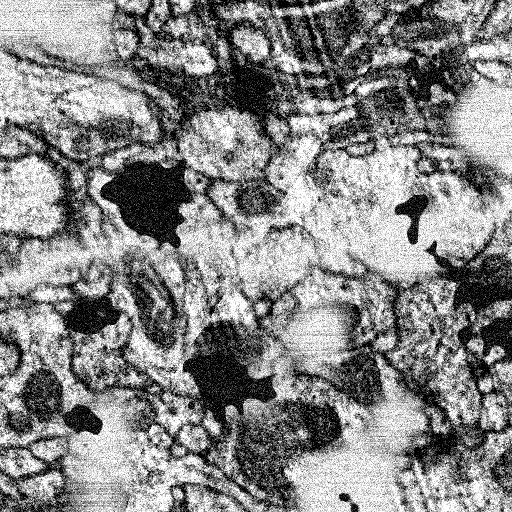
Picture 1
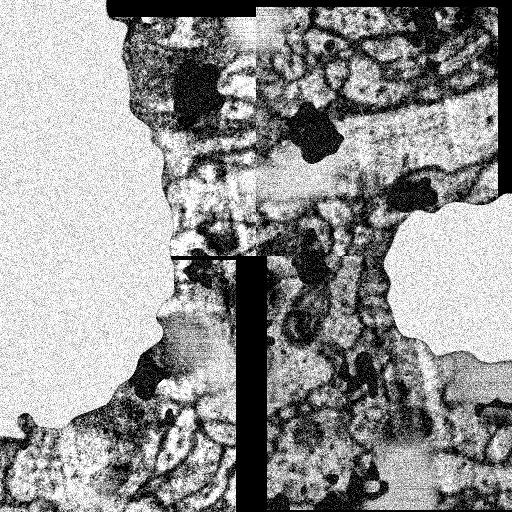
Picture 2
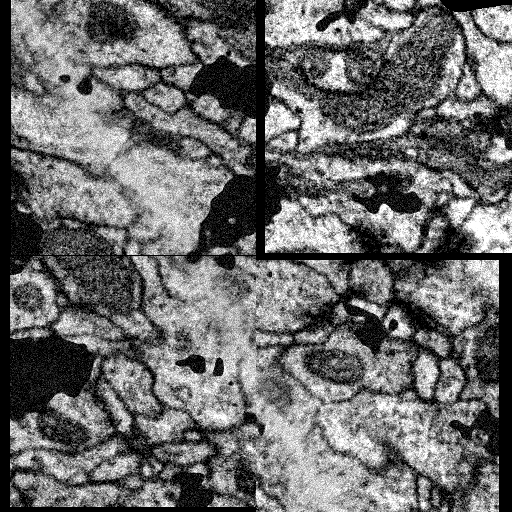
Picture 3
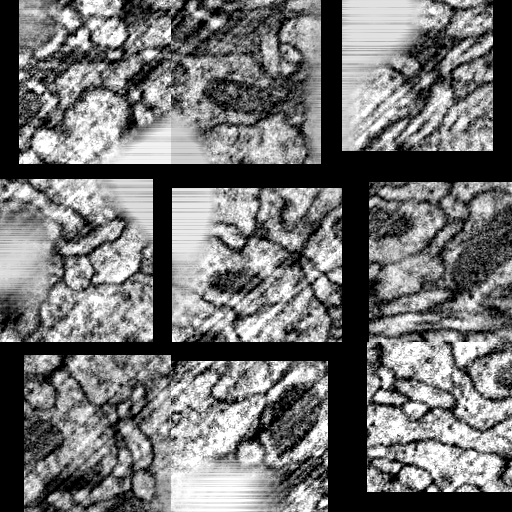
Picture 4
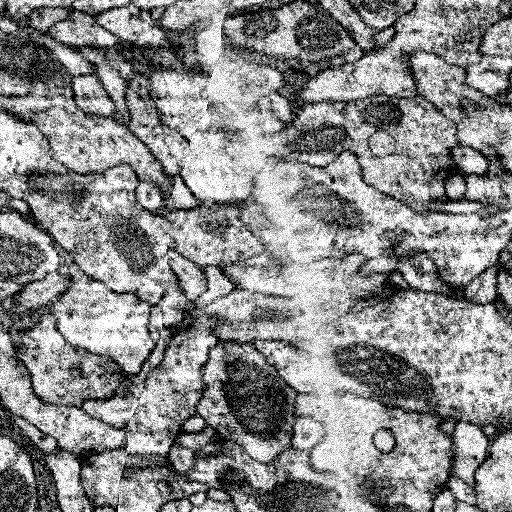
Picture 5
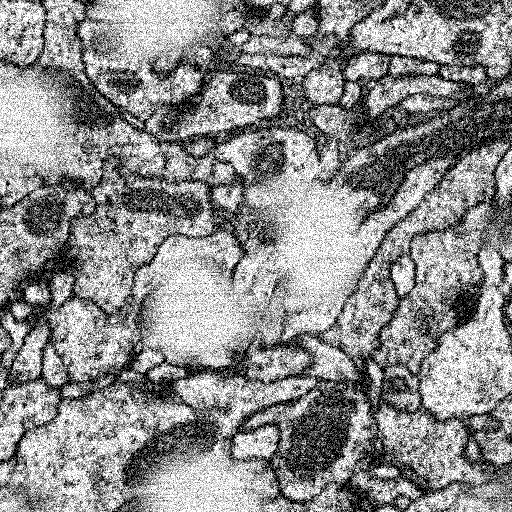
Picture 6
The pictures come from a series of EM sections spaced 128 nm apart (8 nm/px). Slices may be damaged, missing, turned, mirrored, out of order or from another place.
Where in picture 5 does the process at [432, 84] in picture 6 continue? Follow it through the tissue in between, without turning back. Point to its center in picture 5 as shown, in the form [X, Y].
[134, 27]

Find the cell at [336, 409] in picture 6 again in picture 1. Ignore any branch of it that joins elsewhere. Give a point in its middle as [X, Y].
[200, 501]

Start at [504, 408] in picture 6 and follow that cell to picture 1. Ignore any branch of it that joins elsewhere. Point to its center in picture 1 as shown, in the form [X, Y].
[43, 399]

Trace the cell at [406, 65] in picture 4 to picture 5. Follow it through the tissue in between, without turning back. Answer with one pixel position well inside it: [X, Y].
[175, 157]

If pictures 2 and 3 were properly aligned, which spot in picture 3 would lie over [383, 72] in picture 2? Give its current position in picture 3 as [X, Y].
[127, 98]

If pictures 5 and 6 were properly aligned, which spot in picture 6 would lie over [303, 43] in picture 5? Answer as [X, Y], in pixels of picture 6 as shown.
[199, 115]

